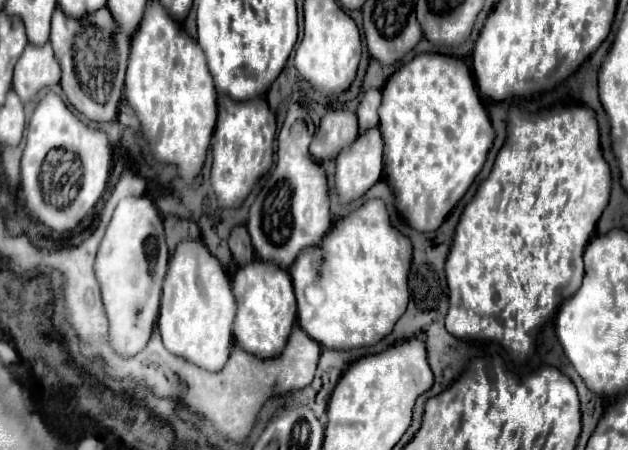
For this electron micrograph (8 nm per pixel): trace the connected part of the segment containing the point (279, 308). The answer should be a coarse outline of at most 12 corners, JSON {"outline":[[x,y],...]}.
{"outline":[[237,270],[235,344],[279,356],[297,316],[289,272]]}

